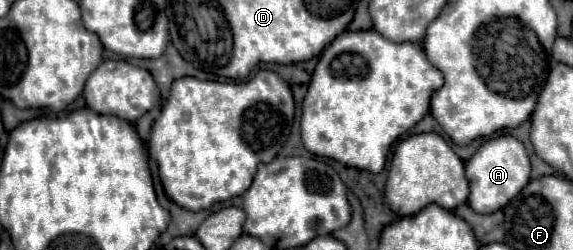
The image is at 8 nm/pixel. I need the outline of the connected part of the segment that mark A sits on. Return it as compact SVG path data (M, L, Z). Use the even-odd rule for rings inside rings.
M497 136L497 138L487 140L473 154L473 158L465 164L465 174L471 188L469 206L479 214L491 214L491 212L501 210L511 198L515 198L515 194L519 194L519 190L523 190L523 186L527 186L531 164L529 164L529 156L523 144L517 138Z

